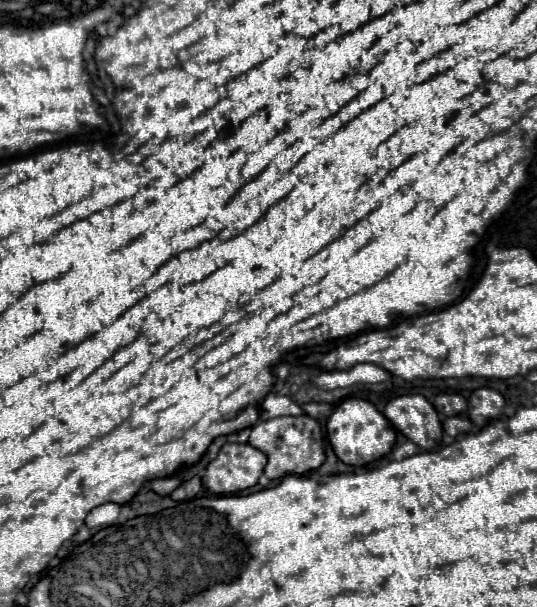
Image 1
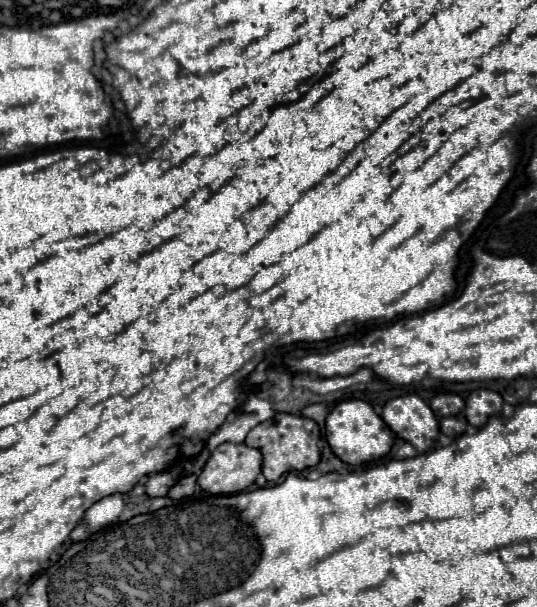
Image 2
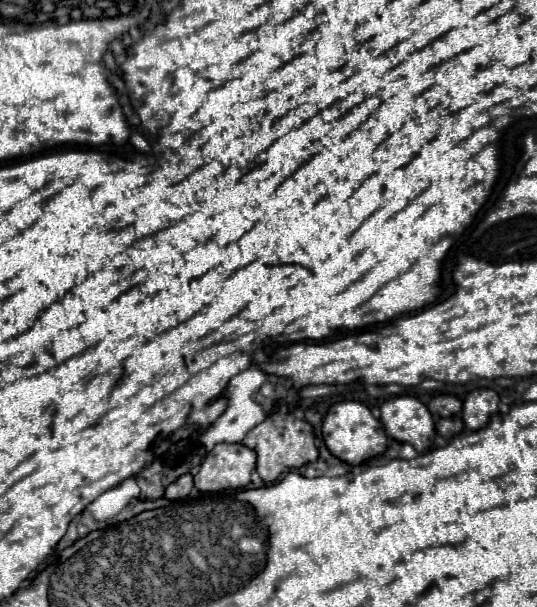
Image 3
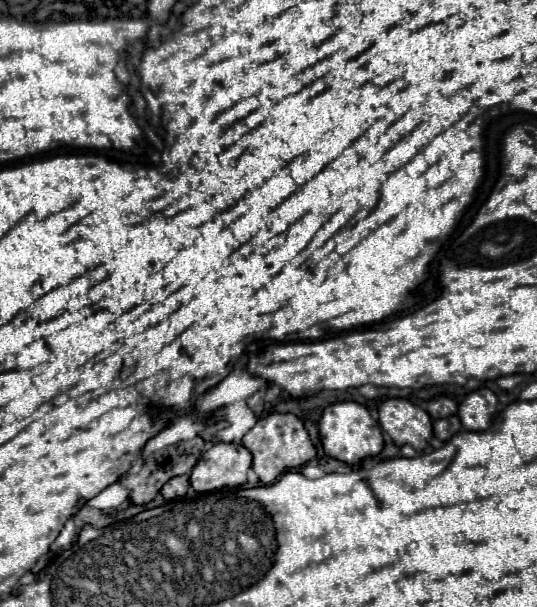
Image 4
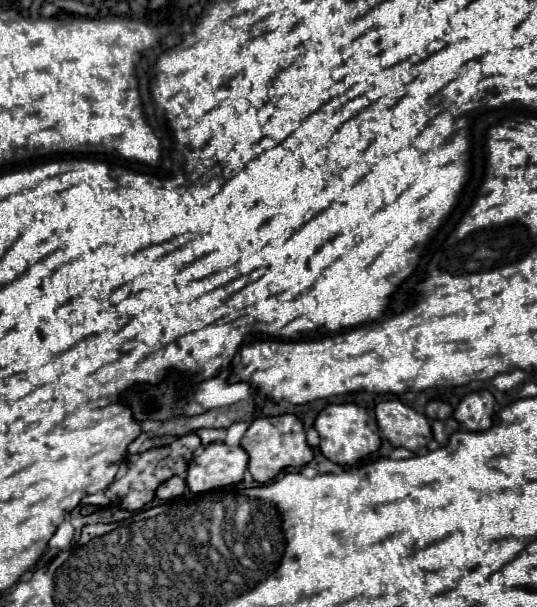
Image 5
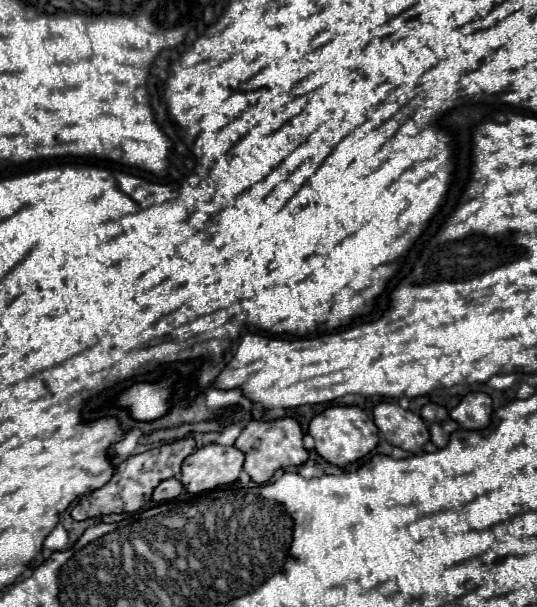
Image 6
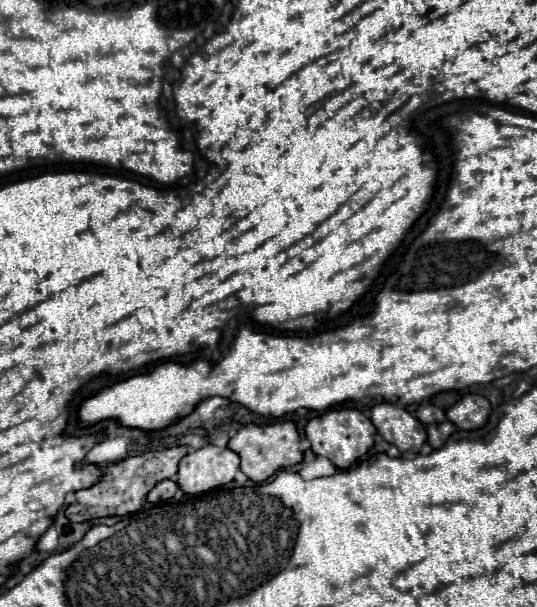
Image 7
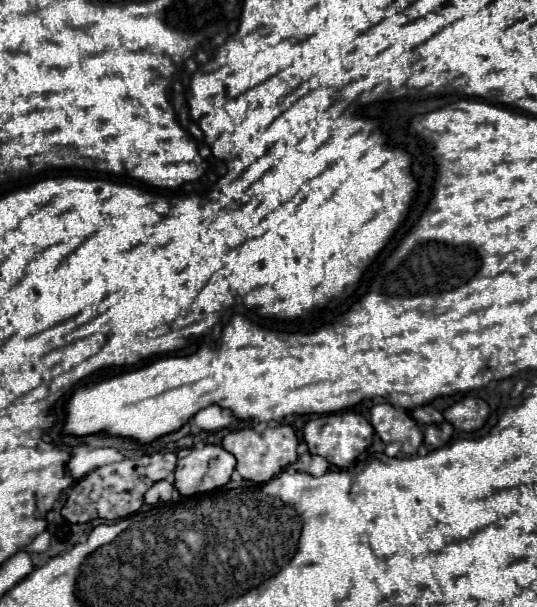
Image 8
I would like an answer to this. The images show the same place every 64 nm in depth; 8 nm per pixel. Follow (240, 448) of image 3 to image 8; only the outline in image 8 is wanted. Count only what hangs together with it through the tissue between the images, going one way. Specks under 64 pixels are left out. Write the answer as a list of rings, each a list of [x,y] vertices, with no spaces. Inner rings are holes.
[[[206,444],[204,448],[192,448],[188,456],[178,460],[178,466],[176,466],[176,472],[174,472],[174,476],[176,476],[174,486],[178,488],[178,492],[182,496],[194,496],[194,494],[210,492],[214,488],[224,486],[230,480],[234,468],[236,468],[236,458],[228,450],[224,450],[222,446]]]

